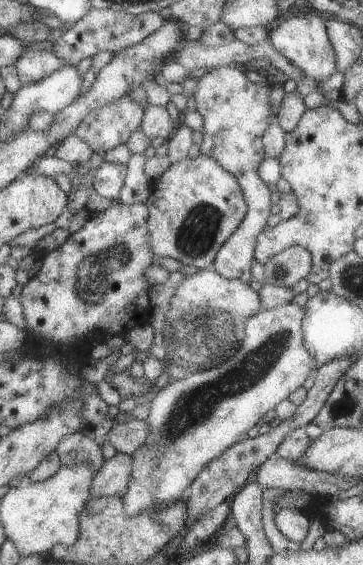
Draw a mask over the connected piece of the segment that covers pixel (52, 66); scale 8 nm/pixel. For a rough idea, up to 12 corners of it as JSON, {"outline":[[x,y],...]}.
{"outline":[[25,48],[16,61],[22,86],[71,65],[59,54]]}

